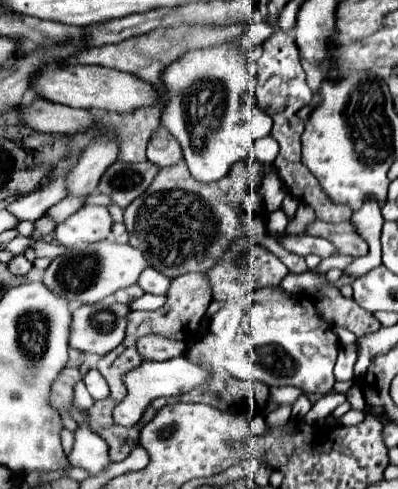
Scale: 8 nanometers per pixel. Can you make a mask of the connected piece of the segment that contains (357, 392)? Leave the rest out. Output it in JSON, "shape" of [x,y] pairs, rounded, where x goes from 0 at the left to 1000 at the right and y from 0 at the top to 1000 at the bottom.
{"shape":[[[892,785],[867,810],[872,810],[872,822],[877,822],[892,838],[917,838],[917,830],[922,830],[922,826],[917,826],[917,810],[912,810],[912,798],[907,798],[897,785]]]}

